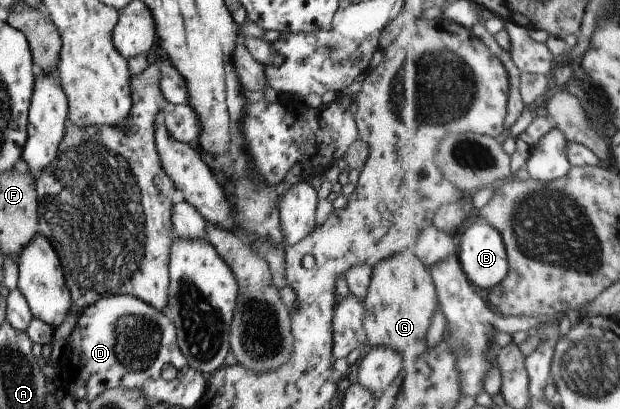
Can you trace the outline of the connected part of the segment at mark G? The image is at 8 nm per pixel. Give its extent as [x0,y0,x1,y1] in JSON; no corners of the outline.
[363,251,441,357]

